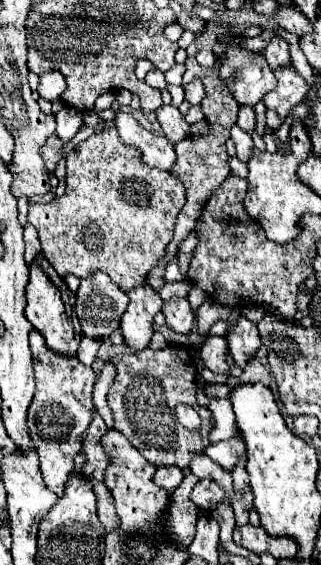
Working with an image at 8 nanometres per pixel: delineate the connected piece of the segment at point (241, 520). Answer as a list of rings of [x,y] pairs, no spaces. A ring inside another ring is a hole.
[[[248,490],[244,496],[240,494],[234,494],[230,498],[232,506],[234,506],[234,514],[236,514],[236,526],[244,526],[248,524],[248,512],[252,508],[252,492]]]

